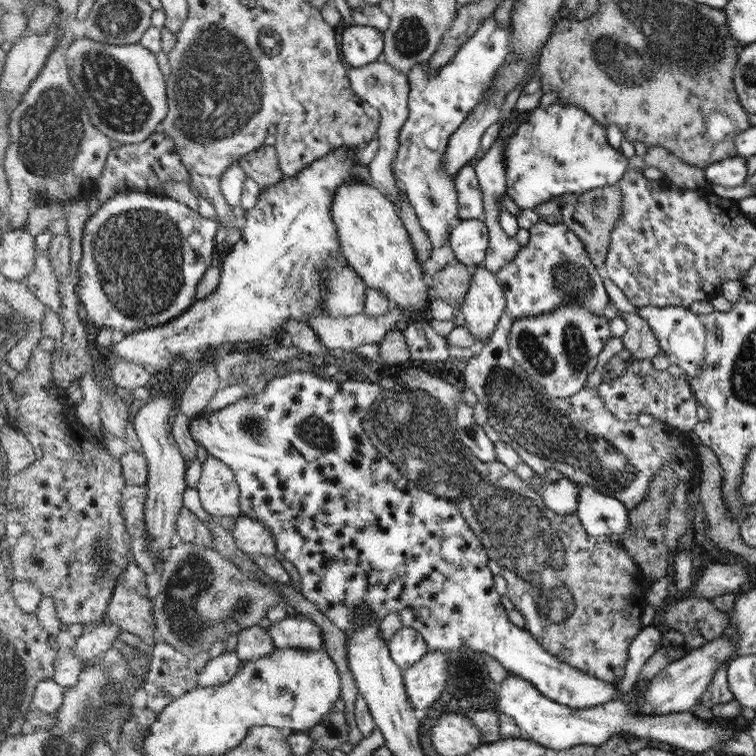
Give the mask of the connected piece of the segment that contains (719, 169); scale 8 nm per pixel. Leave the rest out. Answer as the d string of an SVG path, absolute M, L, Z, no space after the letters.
M736 156L715 162L705 168L705 177L711 183L734 188L746 184L746 158Z

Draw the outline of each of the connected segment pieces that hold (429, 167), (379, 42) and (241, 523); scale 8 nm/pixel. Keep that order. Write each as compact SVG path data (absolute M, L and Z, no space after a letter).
M490 16L437 73L433 73L426 62L414 65L406 76L409 79L409 115L399 132L393 173L433 249L450 246L450 230L459 221L456 180L449 177L443 167L449 139L473 108L483 101L483 96L493 89L491 84L499 68L509 63L512 55L511 26L500 26L494 16Z
M356 25L341 28L342 58L345 58L351 67L358 68L380 60L384 48L382 30L372 26Z
M237 517L231 532L243 557L252 555L272 557L276 554L277 543L271 528L256 517Z

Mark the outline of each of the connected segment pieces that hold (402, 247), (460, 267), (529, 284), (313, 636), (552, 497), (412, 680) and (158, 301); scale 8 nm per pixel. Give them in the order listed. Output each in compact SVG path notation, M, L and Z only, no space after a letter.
M362 179L351 180L335 192L330 214L341 240L342 257L358 273L362 283L366 283L369 289L384 293L393 307L410 315L412 310L422 312L428 302L428 286L422 278L424 274L420 264L416 270L418 260L414 260L414 247L394 203L385 198L377 187L368 185Z
M458 261L447 263L431 277L430 294L459 310L464 297L468 294L473 272L473 268Z
M541 220L530 229L530 241L526 246L520 248L518 255L514 257L506 267L496 273L498 282L502 285L502 290L506 294L506 314L514 319L529 317L549 313L562 303L573 303L580 301L587 306L587 309L599 315L611 317L607 304L609 296L604 288L602 278L605 274L598 268L589 256L589 252L584 249L584 243L578 240L578 236L562 223L555 223L551 220Z
M302 614L296 617L286 616L268 629L277 648L303 648L304 650L320 650L323 638L319 626Z
M561 476L555 483L544 481L540 488L541 496L549 509L558 514L575 514L579 505L578 484Z
M443 651L425 654L416 665L402 670L410 706L427 712L436 698L440 698L448 680L448 655Z
M128 191L109 199L87 222L84 260L78 293L90 320L99 327L118 328L126 335L166 324L197 301L200 284L214 264L214 238L224 223L204 218L185 202L149 191Z

